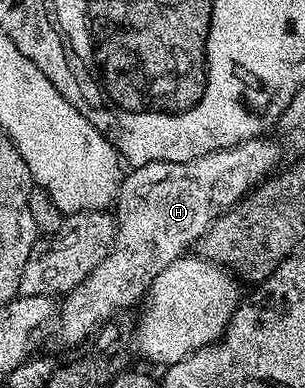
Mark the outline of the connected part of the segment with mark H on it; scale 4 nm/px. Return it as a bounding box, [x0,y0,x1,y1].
[58,138,281,344]

